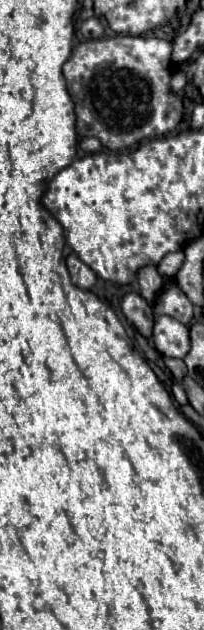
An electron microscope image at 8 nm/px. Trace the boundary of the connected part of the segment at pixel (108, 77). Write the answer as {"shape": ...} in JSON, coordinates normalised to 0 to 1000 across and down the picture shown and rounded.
{"shape":[[[554,57],[387,70],[309,105],[368,162],[377,213],[466,216],[534,238],[642,235],[711,219],[809,216],[897,190],[897,159],[838,143],[838,70],[779,60]]]}

